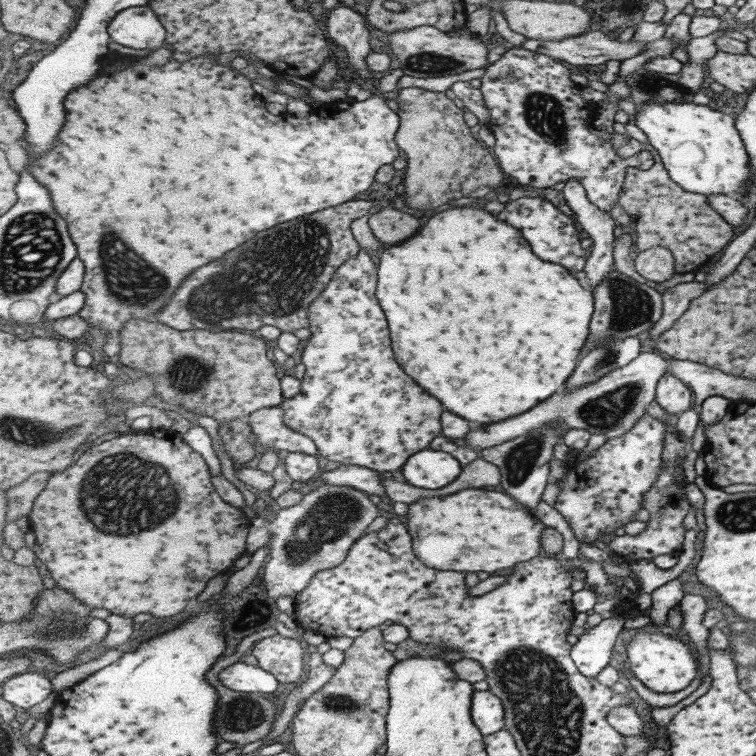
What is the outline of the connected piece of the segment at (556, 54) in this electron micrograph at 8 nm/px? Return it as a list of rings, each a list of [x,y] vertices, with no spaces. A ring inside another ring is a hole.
[[[595,31],[558,41],[527,39],[521,45],[527,50],[550,55],[559,61],[586,67],[599,66],[609,60],[622,62],[641,53],[646,49],[646,44],[647,42],[634,42],[634,40],[619,42],[604,32]]]

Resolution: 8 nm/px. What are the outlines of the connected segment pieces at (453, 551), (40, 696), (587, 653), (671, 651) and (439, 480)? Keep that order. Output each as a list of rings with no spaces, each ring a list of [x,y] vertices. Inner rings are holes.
[[[463,490],[447,498],[419,500],[409,510],[409,530],[415,534],[414,551],[427,566],[437,570],[459,570],[459,572],[501,572],[539,556],[544,550],[542,534],[545,527],[523,504],[513,496],[489,490]]]
[[[38,671],[23,673],[4,682],[2,695],[15,706],[29,710],[49,698],[54,690],[54,682],[45,673]]]
[[[614,617],[602,620],[573,640],[571,656],[587,677],[597,678],[611,664],[613,646],[619,632],[624,630],[623,624],[623,619]]]
[[[666,629],[665,633],[634,631],[625,646],[627,661],[630,671],[644,687],[656,693],[678,693],[697,676],[698,666],[691,648],[685,646],[680,637],[669,636],[671,630]]]
[[[429,448],[411,456],[402,470],[409,484],[437,490],[459,478],[461,462],[447,452]]]

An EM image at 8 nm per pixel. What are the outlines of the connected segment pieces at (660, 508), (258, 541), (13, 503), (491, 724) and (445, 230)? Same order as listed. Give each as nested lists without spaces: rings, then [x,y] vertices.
[[[671,432],[665,434],[665,448],[662,454],[662,464],[661,468],[659,468],[659,474],[657,481],[654,482],[651,489],[643,494],[643,498],[641,500],[640,507],[642,506],[647,512],[649,512],[649,519],[646,521],[645,529],[631,536],[626,533],[617,533],[615,535],[611,535],[607,538],[606,546],[612,550],[613,553],[619,555],[625,563],[633,563],[637,560],[646,560],[651,561],[655,556],[661,556],[661,554],[671,554],[673,552],[673,548],[677,548],[679,551],[679,546],[683,544],[683,518],[685,518],[685,514],[687,514],[687,510],[689,510],[689,502],[683,498],[683,486],[681,486],[681,480],[679,480],[678,476],[673,474],[673,470],[676,470],[675,460],[678,456],[685,456],[686,451],[683,446],[683,442],[677,438],[677,432]]]
[[[321,482],[319,488],[307,493],[297,506],[282,508],[273,521],[253,518],[247,550],[254,553],[268,546],[271,554],[263,569],[268,594],[275,599],[283,596],[295,598],[307,589],[320,570],[342,565],[351,547],[379,516],[379,508],[369,493],[351,486]]]
[[[53,472],[32,474],[22,485],[6,490],[6,497],[8,498],[8,524],[13,520],[21,518],[21,516],[29,516],[36,498],[43,492],[52,476]]]
[[[475,691],[472,711],[475,725],[485,738],[506,729],[506,707],[494,691]]]
[[[483,207],[445,208],[431,217],[417,236],[399,245],[388,246],[387,250],[382,252],[379,264],[377,295],[378,298],[383,298],[383,310],[387,310],[387,318],[391,322],[395,354],[399,362],[403,362],[403,370],[407,370],[425,390],[431,390],[431,394],[435,394],[435,398],[439,398],[443,406],[447,406],[447,410],[479,424],[491,424],[511,416],[525,414],[527,410],[551,398],[559,388],[565,386],[567,378],[575,372],[581,350],[589,338],[596,301],[593,292],[585,290],[567,267],[539,258],[531,244],[523,238],[521,230],[499,220],[502,219],[499,219],[498,215],[491,216]]]

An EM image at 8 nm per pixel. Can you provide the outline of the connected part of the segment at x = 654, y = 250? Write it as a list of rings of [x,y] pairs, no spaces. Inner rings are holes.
[[[651,247],[632,258],[635,272],[646,280],[661,283],[675,273],[673,252],[665,247]]]

